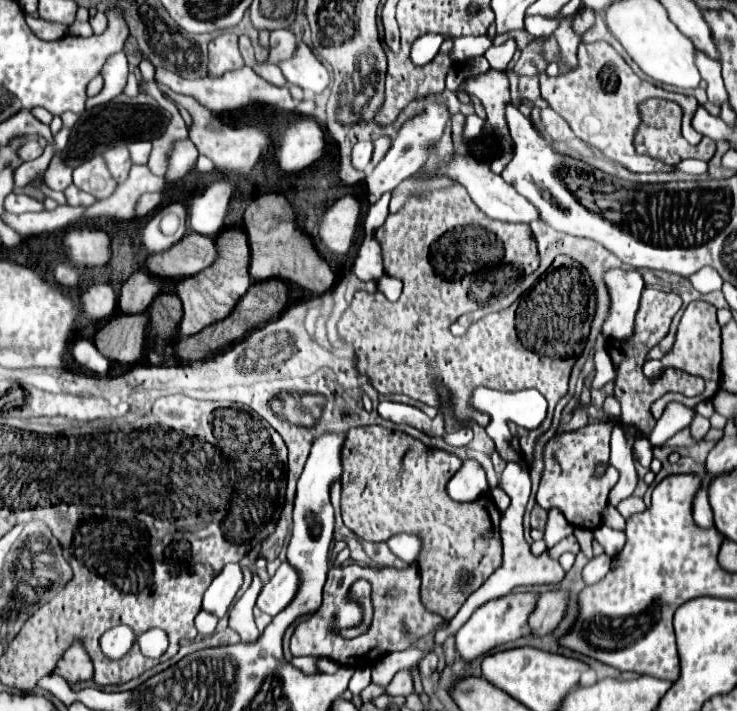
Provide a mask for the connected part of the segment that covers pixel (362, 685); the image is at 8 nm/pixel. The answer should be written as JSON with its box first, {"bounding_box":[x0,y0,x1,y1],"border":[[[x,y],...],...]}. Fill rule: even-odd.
{"bounding_box":[348,667,371,695],"border":[[[365,667],[355,670],[355,674],[351,677],[348,689],[354,695],[358,695],[365,689],[371,682],[371,668]]]}

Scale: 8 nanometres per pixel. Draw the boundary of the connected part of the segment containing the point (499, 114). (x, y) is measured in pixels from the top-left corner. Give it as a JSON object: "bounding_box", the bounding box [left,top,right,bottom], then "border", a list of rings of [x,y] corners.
{"bounding_box":[463,70,513,174],"border":[[[487,70],[477,76],[469,76],[463,80],[465,92],[471,96],[477,96],[481,104],[485,106],[487,112],[487,128],[489,132],[497,134],[501,140],[503,154],[497,160],[489,162],[489,168],[495,174],[501,174],[507,162],[513,156],[511,148],[511,138],[509,138],[509,128],[505,122],[505,104],[511,100],[509,96],[509,78],[505,72],[499,70]]]}

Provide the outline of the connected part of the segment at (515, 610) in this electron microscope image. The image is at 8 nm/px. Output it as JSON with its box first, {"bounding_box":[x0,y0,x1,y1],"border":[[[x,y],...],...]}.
{"bounding_box":[455,592,539,660],"border":[[[509,592],[507,596],[489,600],[487,604],[479,606],[471,618],[461,626],[461,630],[455,634],[455,642],[457,642],[457,650],[461,654],[463,660],[473,660],[475,656],[481,656],[501,644],[507,642],[515,642],[519,638],[529,638],[531,636],[531,628],[527,628],[527,618],[531,616],[531,612],[535,610],[539,594],[535,592]]]}

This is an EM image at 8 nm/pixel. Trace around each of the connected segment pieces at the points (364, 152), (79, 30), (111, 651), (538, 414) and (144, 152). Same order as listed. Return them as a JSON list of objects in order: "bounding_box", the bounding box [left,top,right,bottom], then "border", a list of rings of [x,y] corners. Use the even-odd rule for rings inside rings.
[{"bounding_box":[351,142,373,170],"border":[[[357,142],[353,146],[353,152],[351,152],[351,164],[357,170],[365,170],[371,162],[371,154],[373,154],[373,144],[371,142]]]},{"bounding_box":[68,20,93,37],"border":[[[75,20],[73,24],[71,24],[68,28],[69,33],[75,36],[89,37],[93,35],[93,30],[90,23],[87,22],[79,22]]]},{"bounding_box":[101,626,135,658],"border":[[[115,626],[107,630],[101,638],[101,648],[105,656],[109,658],[121,658],[131,650],[131,644],[135,642],[135,634],[129,626]]]},{"bounding_box":[471,388,547,468],"border":[[[477,388],[471,396],[471,404],[481,410],[481,412],[487,412],[491,416],[490,423],[486,426],[485,430],[488,436],[494,441],[497,450],[499,450],[499,456],[505,460],[505,462],[515,462],[515,464],[523,464],[525,468],[527,462],[525,458],[519,454],[519,444],[513,442],[513,436],[507,425],[507,422],[515,422],[517,426],[521,428],[537,428],[543,420],[545,420],[545,412],[547,412],[547,402],[545,398],[537,392],[537,390],[519,390],[519,392],[495,392],[495,390],[487,390],[487,388]]]},{"bounding_box":[127,140,151,164],"border":[[[137,140],[137,142],[131,142],[127,148],[129,148],[129,154],[131,154],[133,164],[147,164],[149,152],[151,152],[151,142]]]}]

